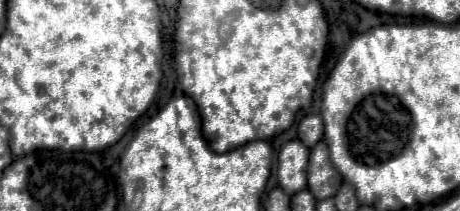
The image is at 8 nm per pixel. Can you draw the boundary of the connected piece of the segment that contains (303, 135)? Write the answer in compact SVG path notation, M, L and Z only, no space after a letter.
M305 115L299 123L299 139L307 145L313 147L319 139L323 137L323 121L319 115Z

